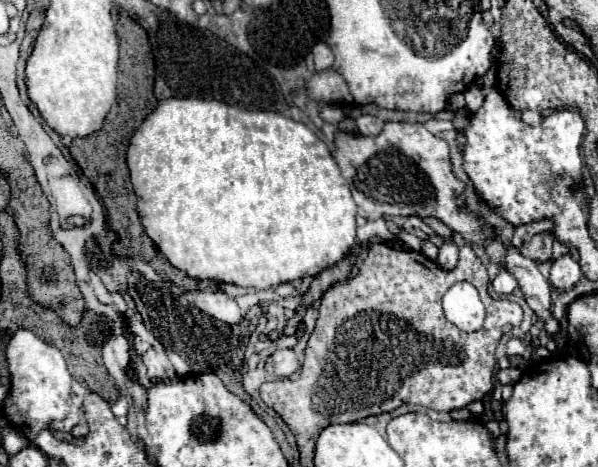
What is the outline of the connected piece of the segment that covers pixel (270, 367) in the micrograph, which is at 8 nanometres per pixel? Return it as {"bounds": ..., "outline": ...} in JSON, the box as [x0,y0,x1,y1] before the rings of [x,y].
{"bounds":[266,350,300,378],"outline":[[[276,350],[266,362],[266,370],[270,374],[284,376],[284,378],[294,374],[298,368],[300,368],[300,362],[298,362],[294,350]]]}

